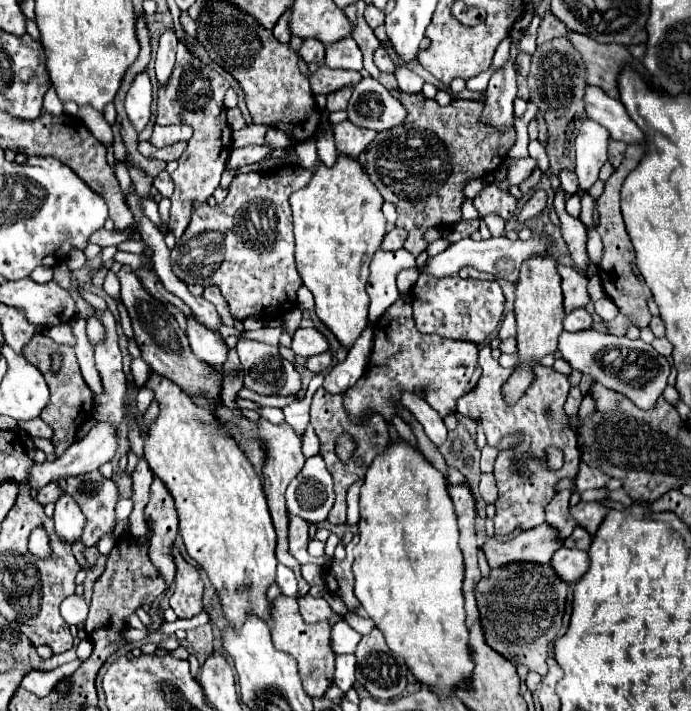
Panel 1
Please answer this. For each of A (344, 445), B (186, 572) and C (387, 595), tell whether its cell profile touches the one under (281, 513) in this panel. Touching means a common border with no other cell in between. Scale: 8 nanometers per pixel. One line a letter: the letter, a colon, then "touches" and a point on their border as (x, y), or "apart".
A: apart
B: apart
C: apart

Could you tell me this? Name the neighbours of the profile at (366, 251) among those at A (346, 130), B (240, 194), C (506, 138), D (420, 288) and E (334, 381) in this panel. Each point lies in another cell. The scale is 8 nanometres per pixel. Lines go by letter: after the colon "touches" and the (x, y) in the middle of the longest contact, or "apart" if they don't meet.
A: touches (347, 154)
B: touches (292, 226)
C: touches (369, 179)
D: apart
E: touches (358, 336)

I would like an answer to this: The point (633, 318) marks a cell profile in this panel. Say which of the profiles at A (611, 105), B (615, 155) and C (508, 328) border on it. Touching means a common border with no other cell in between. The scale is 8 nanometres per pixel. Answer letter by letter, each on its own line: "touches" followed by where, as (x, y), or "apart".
A: touches (634, 142)
B: touches (623, 156)
C: apart

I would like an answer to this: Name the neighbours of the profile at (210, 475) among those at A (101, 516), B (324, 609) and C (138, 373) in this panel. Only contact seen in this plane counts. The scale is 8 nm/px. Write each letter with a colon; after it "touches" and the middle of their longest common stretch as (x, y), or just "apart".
A: apart
B: apart
C: touches (146, 379)

